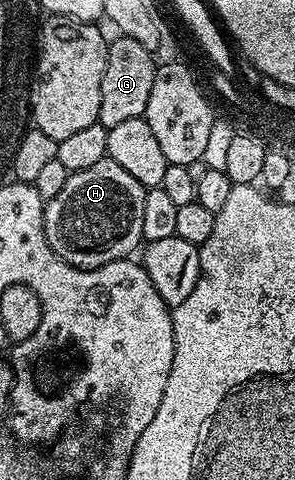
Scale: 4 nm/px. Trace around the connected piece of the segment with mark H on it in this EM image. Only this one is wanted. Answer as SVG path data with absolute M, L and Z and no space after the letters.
M108 158L95 162L88 170L79 170L69 173L67 182L63 182L63 190L55 194L55 198L45 201L45 233L47 242L63 262L67 262L76 268L98 268L107 262L124 260L134 255L133 251L142 247L143 241L143 198L145 187L119 162Z

